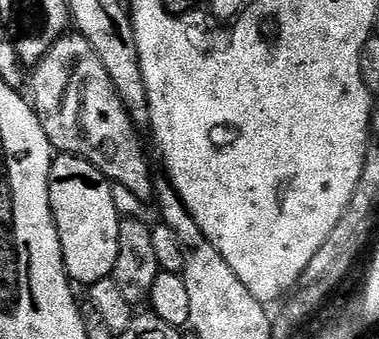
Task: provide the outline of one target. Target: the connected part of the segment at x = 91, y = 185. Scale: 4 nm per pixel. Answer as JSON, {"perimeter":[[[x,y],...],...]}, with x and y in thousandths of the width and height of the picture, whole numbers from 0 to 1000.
{"perimeter":[[[164,451],[137,466],[129,510],[135,625],[161,711],[177,817],[201,838],[237,841],[303,808],[319,631],[293,560],[293,531],[280,528],[232,469]]]}

